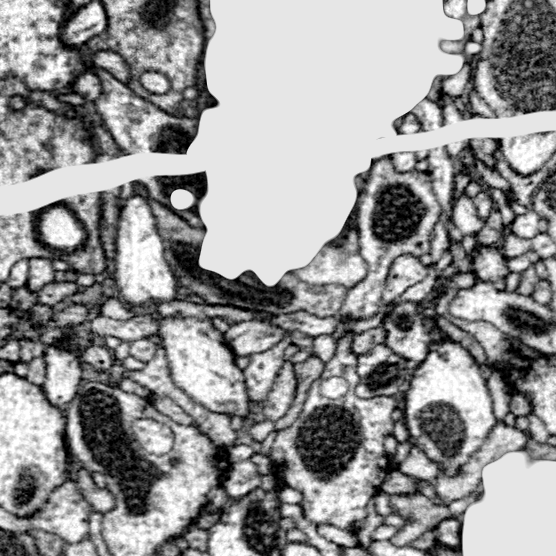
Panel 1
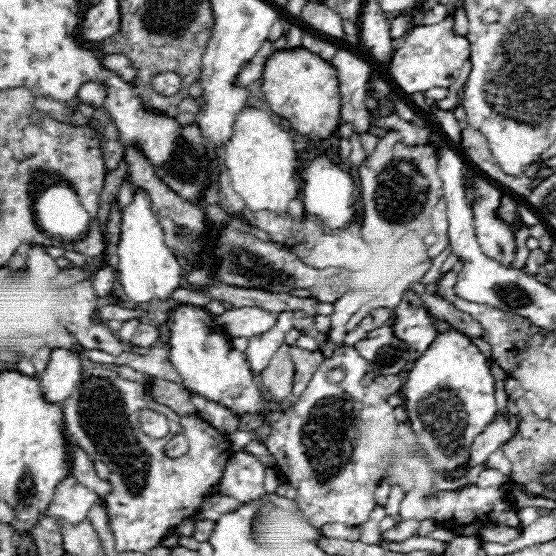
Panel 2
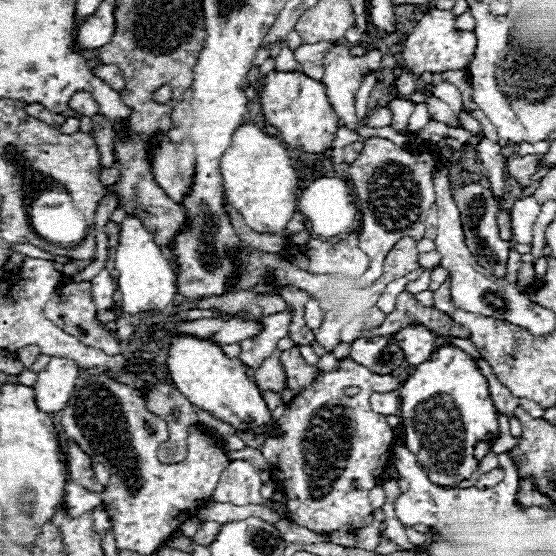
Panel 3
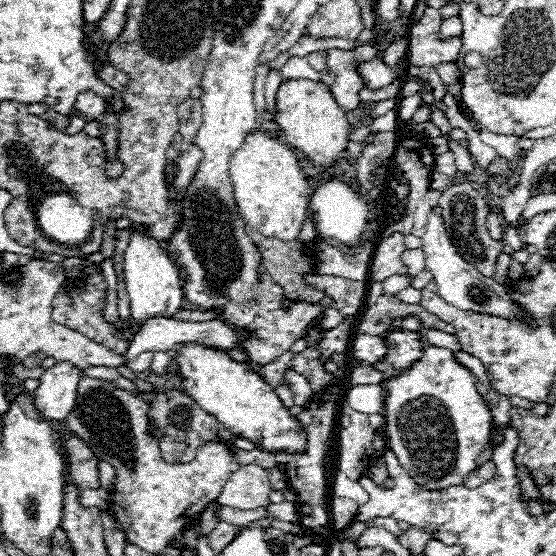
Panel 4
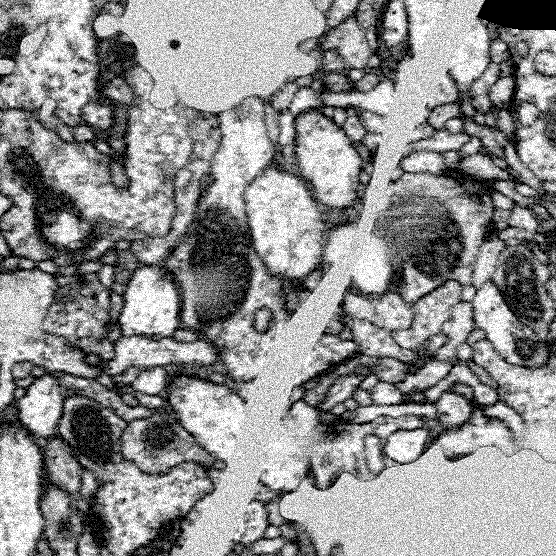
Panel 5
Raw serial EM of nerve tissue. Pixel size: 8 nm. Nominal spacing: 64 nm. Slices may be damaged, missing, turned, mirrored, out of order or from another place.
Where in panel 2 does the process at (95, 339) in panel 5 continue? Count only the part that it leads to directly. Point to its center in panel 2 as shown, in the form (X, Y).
(75, 306)

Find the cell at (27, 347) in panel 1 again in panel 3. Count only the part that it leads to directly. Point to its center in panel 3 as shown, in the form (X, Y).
(28, 355)

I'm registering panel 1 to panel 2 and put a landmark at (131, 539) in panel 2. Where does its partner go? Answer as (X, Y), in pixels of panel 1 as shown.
(131, 551)

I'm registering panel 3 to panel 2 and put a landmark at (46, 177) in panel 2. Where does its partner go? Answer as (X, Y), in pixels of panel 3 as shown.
(42, 183)

